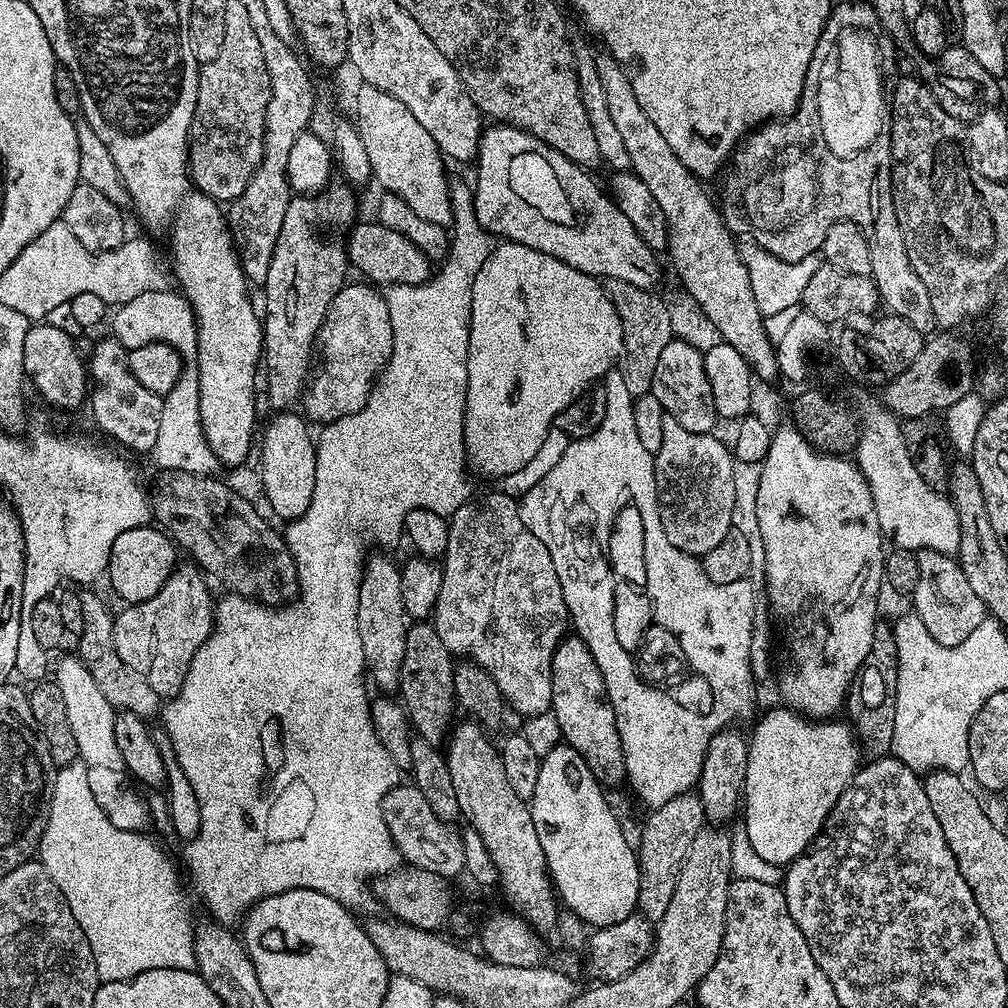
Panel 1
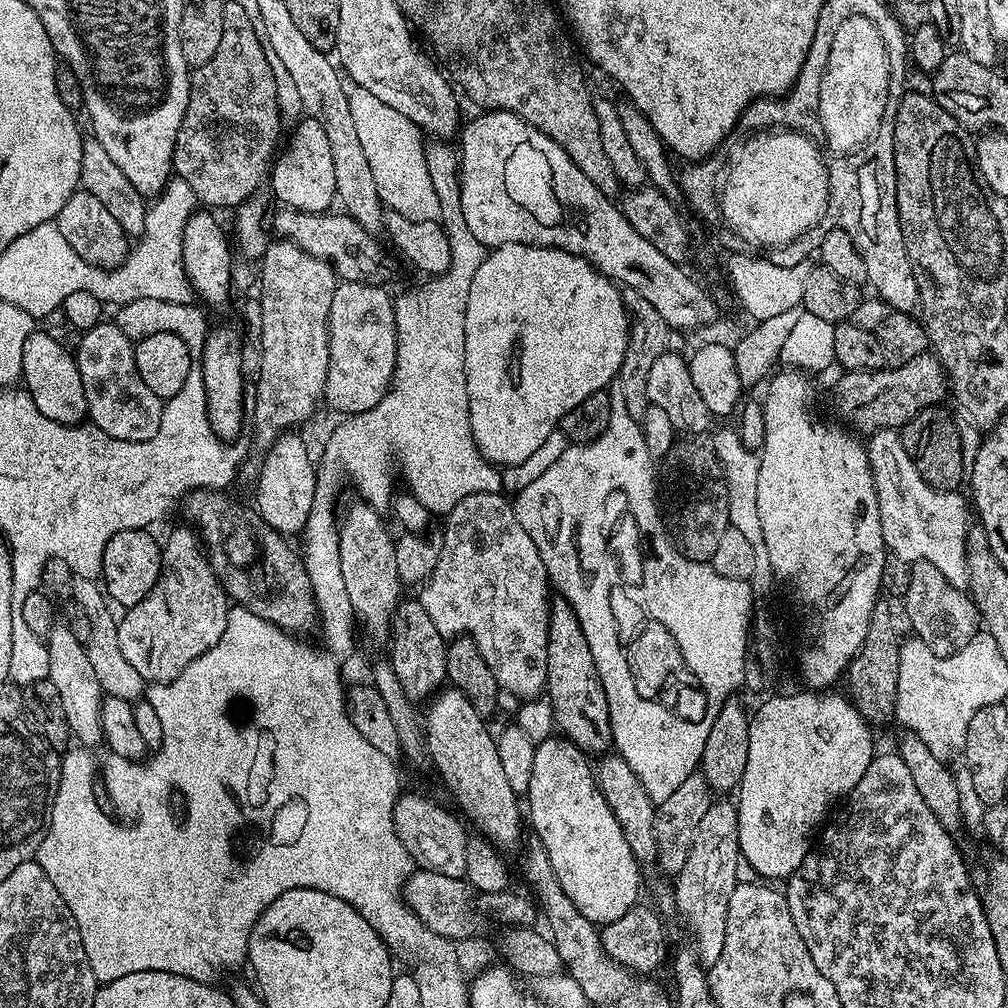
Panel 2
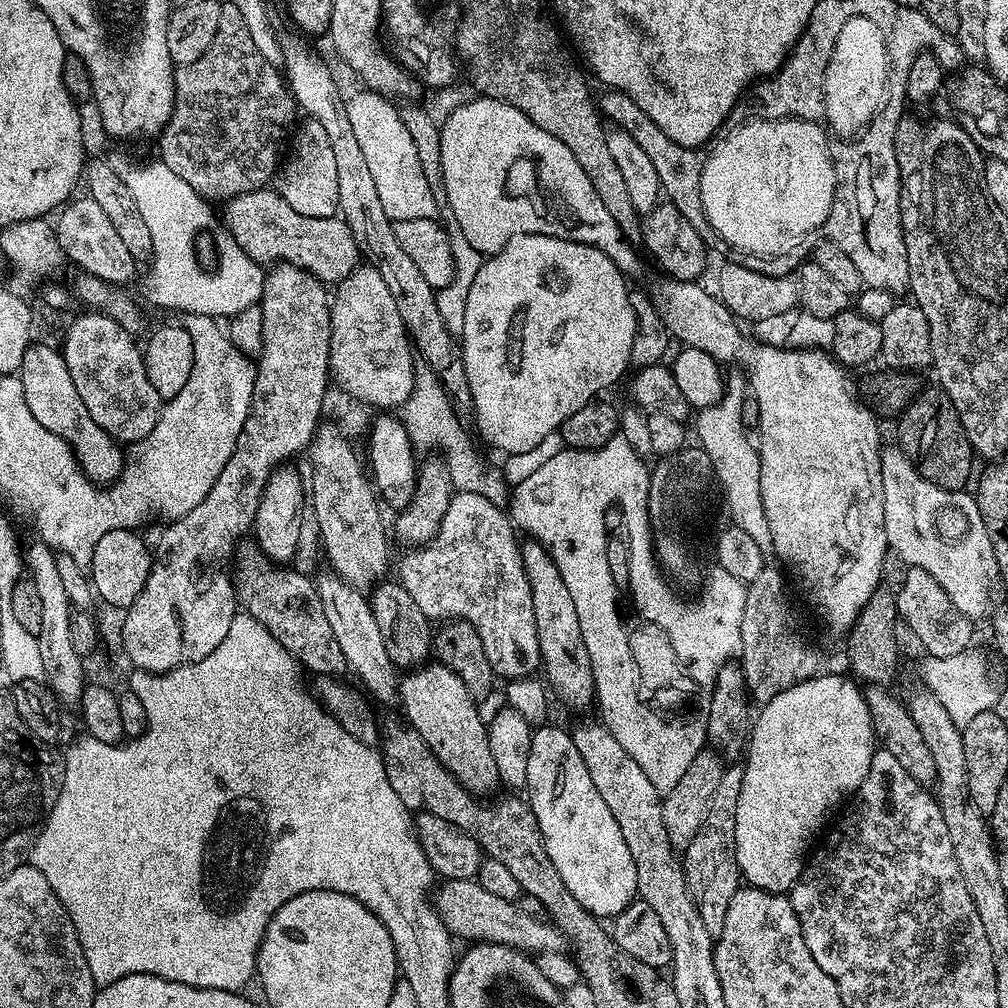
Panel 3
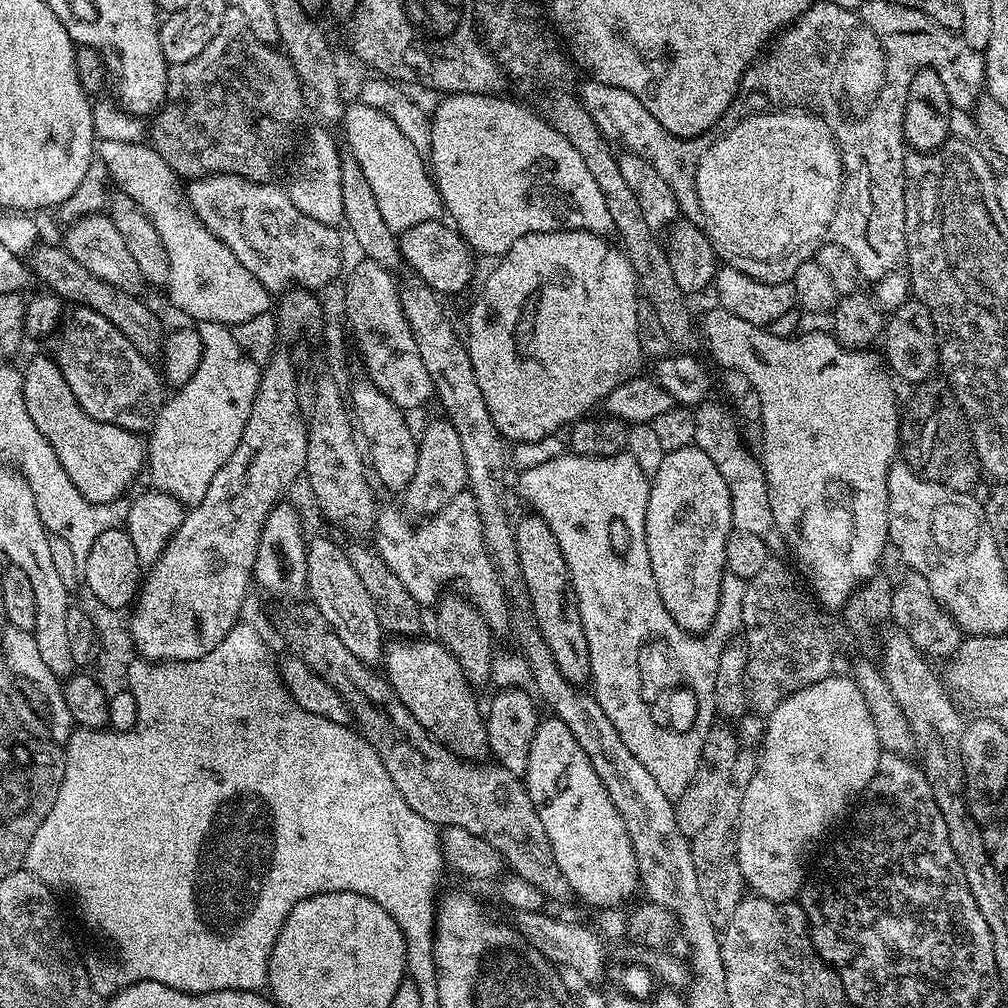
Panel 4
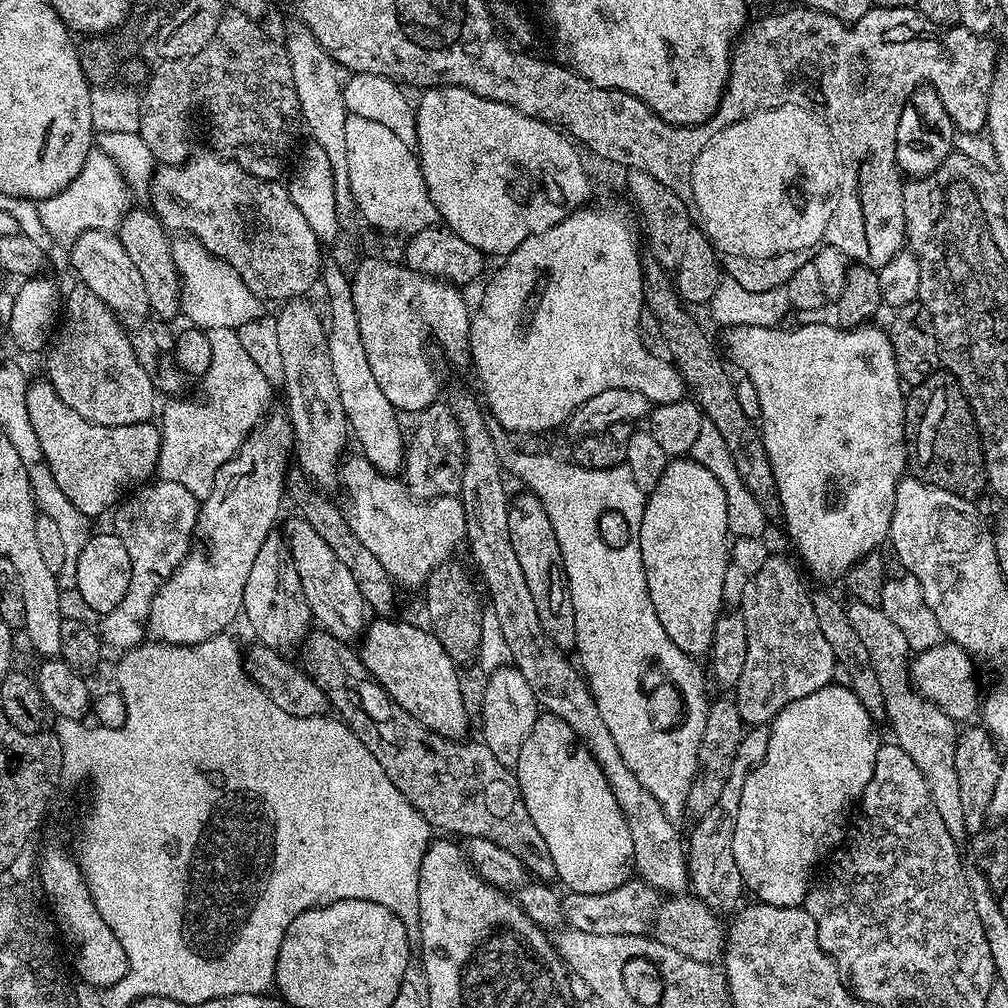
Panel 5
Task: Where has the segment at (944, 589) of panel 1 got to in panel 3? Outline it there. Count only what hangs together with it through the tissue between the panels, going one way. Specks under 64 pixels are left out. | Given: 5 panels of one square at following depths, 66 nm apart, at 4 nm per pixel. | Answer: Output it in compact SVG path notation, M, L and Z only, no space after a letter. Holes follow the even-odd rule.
M909 567L906 582L902 582L895 595L897 614L903 627L908 627L916 635L917 642L925 648L924 652L929 657L945 659L950 655L962 654L971 645L968 643L972 640L973 621L956 609L946 590L942 590L942 586L938 586L926 570Z

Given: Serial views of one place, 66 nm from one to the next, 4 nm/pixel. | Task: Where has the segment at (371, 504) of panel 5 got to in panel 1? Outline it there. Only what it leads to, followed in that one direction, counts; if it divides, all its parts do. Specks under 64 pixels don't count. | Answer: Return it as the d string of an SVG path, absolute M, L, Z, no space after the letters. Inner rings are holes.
M504 492L477 495L450 517L448 549L442 557L442 582L434 623L438 638L446 642L453 657L467 658L486 669L490 678L498 682L498 690L502 690L507 707L527 718L551 709L552 659L569 631L570 613L550 550L530 534L520 517L519 503Z

